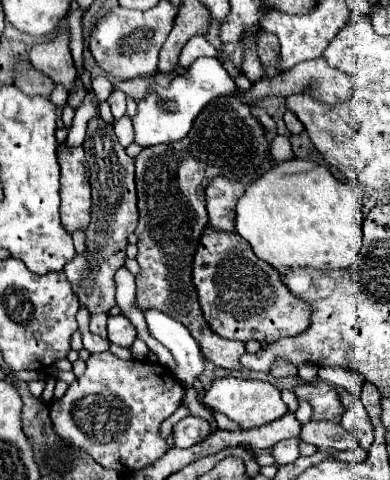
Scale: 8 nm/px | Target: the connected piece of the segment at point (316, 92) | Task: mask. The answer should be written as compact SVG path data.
M316 58L316 60L300 62L294 68L286 70L286 74L280 74L276 78L262 78L262 80L254 82L250 92L246 94L244 102L250 104L250 100L254 100L254 98L264 98L264 96L272 96L272 94L278 94L278 96L308 94L308 96L320 100L322 104L330 104L332 106L332 104L340 104L340 102L350 100L352 98L352 88L354 88L354 78L350 74L328 66L324 58Z

